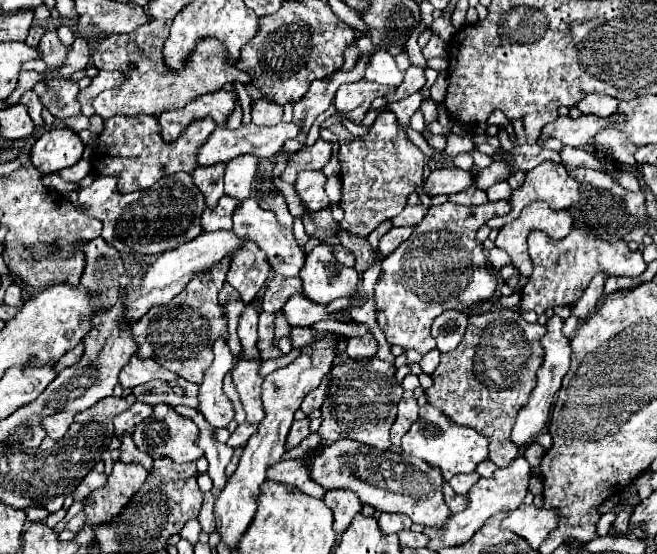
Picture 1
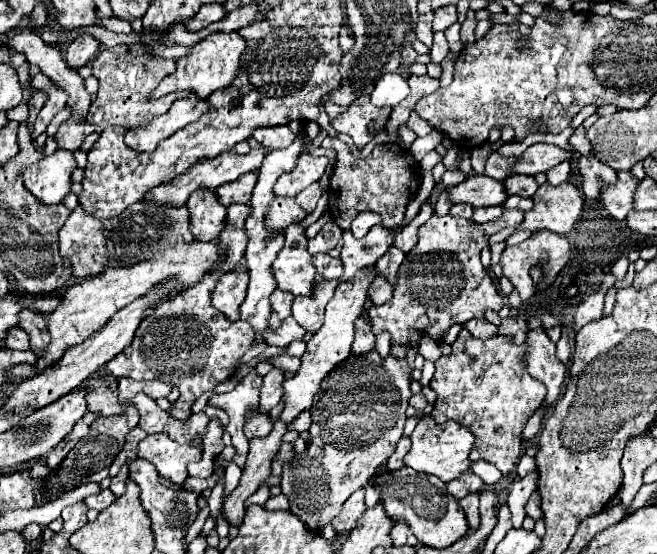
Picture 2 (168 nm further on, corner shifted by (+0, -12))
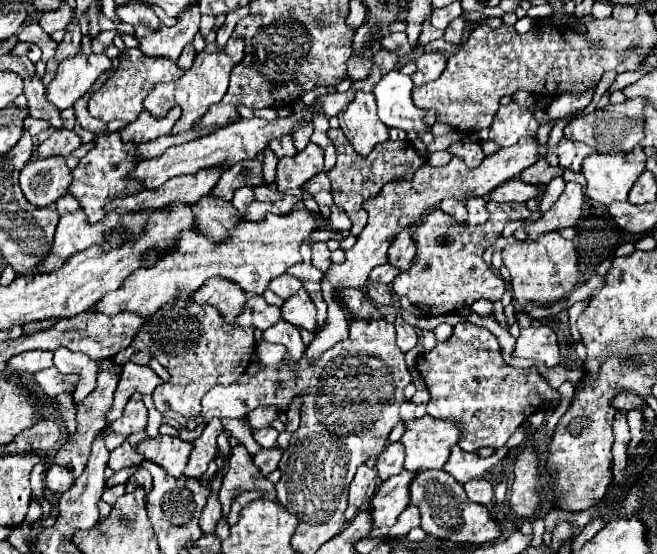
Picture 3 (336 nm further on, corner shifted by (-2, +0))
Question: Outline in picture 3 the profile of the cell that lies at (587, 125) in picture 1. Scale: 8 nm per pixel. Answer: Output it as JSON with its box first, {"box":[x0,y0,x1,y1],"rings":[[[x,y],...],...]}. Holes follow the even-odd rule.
{"box":[305,138,539,358],"rings":[[[521,138],[515,146],[511,148],[501,148],[497,154],[493,156],[485,156],[485,160],[481,162],[481,166],[477,168],[467,168],[465,162],[457,156],[453,156],[453,160],[447,166],[435,168],[435,166],[419,166],[419,170],[413,172],[413,176],[407,178],[399,178],[389,182],[381,194],[377,198],[369,198],[365,200],[363,208],[369,214],[369,222],[363,228],[363,232],[357,236],[357,242],[351,250],[345,252],[345,262],[341,264],[331,264],[329,272],[323,278],[323,298],[329,306],[329,316],[327,316],[327,326],[317,330],[315,340],[307,346],[305,354],[309,358],[315,358],[319,354],[323,354],[325,350],[329,350],[333,344],[341,342],[347,338],[349,334],[349,324],[345,320],[345,312],[341,308],[341,302],[333,298],[333,290],[339,294],[341,288],[363,288],[367,284],[369,272],[387,262],[387,250],[391,246],[391,240],[395,240],[395,236],[407,228],[419,222],[419,218],[427,212],[437,208],[439,202],[443,202],[445,198],[455,198],[455,200],[467,200],[471,196],[487,196],[489,192],[493,192],[499,184],[503,184],[505,180],[517,178],[527,166],[535,164],[539,160],[537,154],[537,142],[535,138]]]}

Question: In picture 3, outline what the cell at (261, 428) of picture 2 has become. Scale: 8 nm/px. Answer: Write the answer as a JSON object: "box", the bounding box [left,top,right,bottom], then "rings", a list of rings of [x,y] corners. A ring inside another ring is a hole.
{"box":[253,426,279,448],"rings":[[[271,426],[261,428],[261,430],[255,430],[255,434],[253,434],[255,442],[257,442],[261,448],[275,448],[275,446],[277,446],[277,436],[279,436],[279,432],[273,430]]]}

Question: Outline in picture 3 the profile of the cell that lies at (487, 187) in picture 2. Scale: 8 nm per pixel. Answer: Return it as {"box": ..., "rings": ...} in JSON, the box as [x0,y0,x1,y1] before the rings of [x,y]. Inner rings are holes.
{"box":[487,178,541,202],"rings":[[[521,178],[507,180],[499,188],[495,188],[487,198],[493,202],[527,202],[531,198],[539,198],[541,190],[533,184],[525,184]]]}

